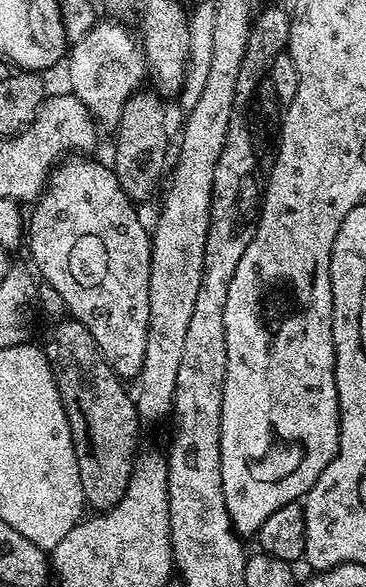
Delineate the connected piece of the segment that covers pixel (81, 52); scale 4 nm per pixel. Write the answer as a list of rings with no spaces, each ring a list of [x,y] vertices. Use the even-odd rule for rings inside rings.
[[[108,18],[105,24],[97,22],[81,40],[77,40],[71,45],[70,51],[66,56],[69,84],[67,84],[67,87],[73,96],[76,96],[84,103],[86,110],[90,110],[93,120],[96,121],[101,129],[115,129],[127,100],[138,91],[142,84],[140,79],[146,76],[144,50],[140,47],[139,39],[134,35],[133,29],[131,32],[130,29],[123,28],[120,24],[123,23],[117,22],[112,18]]]

